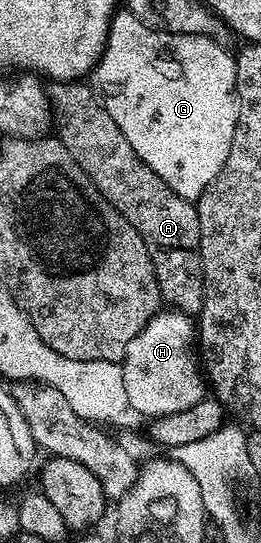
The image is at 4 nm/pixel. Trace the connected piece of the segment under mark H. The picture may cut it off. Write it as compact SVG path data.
M158 310L135 337L135 341L127 345L127 353L120 364L127 401L130 408L141 415L156 417L179 413L206 398L207 383L195 354L195 323L182 311Z

